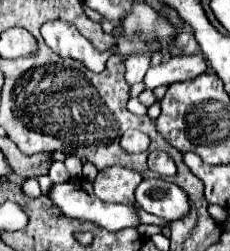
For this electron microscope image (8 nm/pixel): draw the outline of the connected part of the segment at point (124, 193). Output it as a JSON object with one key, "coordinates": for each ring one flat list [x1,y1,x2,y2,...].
{"coordinates":[[111,166,99,170,93,188,95,196,103,202,117,202,117,204,135,204,135,190,141,182,141,174,123,166]]}

